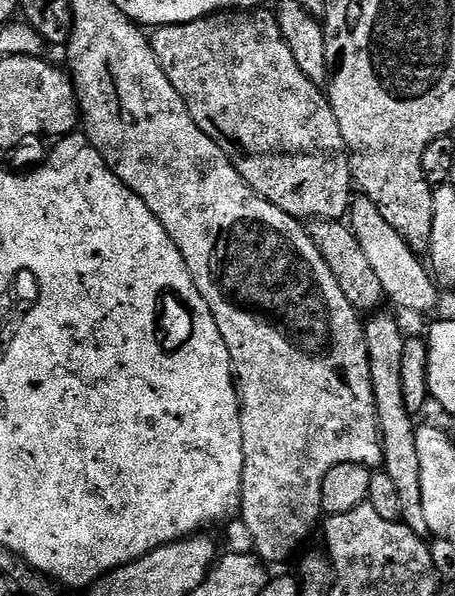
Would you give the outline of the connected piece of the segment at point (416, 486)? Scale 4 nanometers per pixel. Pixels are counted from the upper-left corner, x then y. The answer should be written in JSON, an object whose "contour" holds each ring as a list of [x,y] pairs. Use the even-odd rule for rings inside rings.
{"contour":[[[392,315],[371,316],[364,323],[366,349],[370,357],[370,385],[374,389],[374,405],[380,426],[380,444],[384,450],[383,470],[390,473],[402,501],[402,521],[414,533],[422,537],[429,534],[426,513],[422,510],[422,464],[418,462],[417,420],[406,409],[406,397],[402,397],[402,349],[405,332],[400,332],[400,323]]]}

